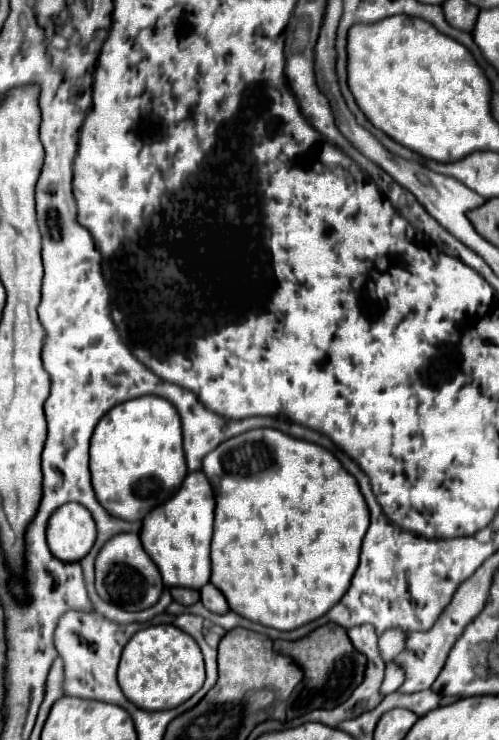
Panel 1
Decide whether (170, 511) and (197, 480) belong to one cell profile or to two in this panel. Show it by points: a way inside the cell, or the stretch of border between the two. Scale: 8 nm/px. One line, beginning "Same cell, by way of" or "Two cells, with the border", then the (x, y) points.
Same cell, by way of (176, 506)

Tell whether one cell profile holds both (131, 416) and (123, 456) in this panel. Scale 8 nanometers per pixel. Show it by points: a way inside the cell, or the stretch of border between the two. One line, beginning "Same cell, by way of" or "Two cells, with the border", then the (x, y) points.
Same cell, by way of (129, 424), (134, 442)

